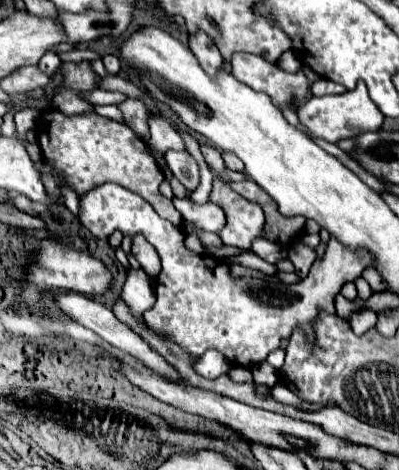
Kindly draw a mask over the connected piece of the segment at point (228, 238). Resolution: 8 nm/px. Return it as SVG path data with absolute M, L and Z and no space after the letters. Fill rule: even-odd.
M213 179L213 189L209 195L211 203L225 211L227 223L217 233L223 245L249 251L253 239L261 239L265 231L265 215L257 203L251 203L237 195L223 179Z

